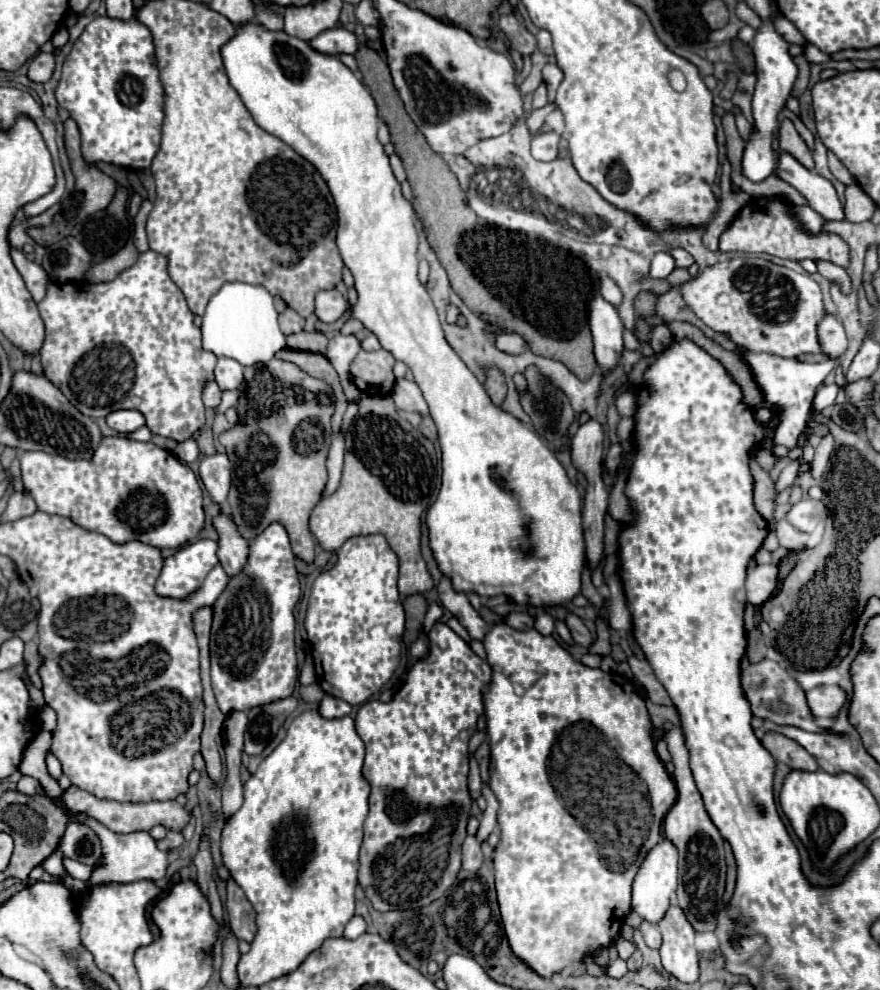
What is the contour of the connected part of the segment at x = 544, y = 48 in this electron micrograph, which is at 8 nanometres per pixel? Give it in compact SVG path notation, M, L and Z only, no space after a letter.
M538 31L536 33L536 41L538 41L538 51L544 53L544 55L552 55L554 49L552 49L552 35L548 31Z

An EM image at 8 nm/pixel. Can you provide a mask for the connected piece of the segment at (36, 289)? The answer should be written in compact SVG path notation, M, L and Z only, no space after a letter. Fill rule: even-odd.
M12 249L12 259L14 259L16 269L18 269L20 275L24 277L26 287L28 287L32 299L34 299L36 303L40 303L40 301L44 299L44 295L46 295L46 285L48 285L48 275L46 275L46 271L44 271L38 263L28 261L28 259L24 257L24 253L20 253L20 251L16 251L16 249Z

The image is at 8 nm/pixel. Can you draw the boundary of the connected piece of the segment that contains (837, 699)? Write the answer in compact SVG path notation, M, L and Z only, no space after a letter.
M822 685L806 693L814 717L836 717L846 703L846 691L840 685Z

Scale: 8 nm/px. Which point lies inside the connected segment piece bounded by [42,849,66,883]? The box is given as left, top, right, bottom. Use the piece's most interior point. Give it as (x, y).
(53, 865)

